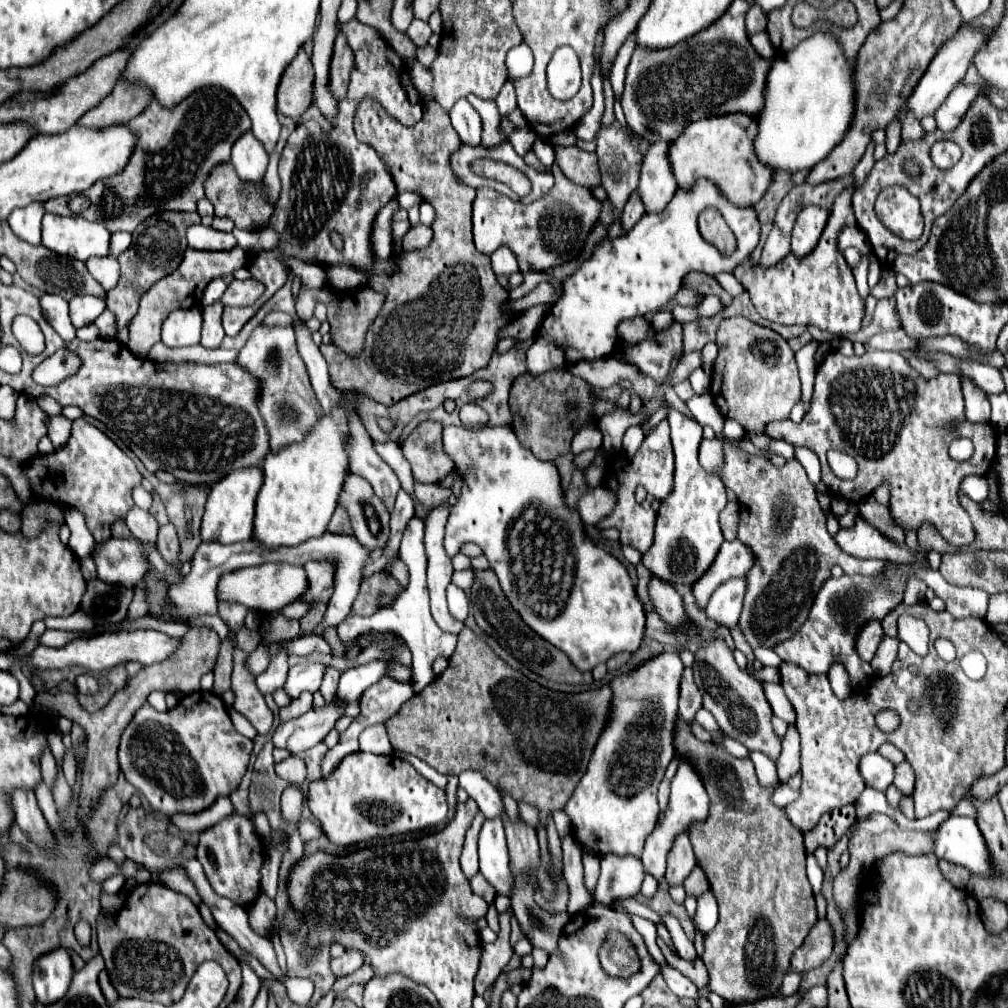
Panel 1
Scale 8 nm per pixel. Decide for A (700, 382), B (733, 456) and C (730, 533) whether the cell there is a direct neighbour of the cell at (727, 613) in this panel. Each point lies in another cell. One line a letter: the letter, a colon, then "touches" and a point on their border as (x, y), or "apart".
A: apart
B: touches (742, 600)
C: apart

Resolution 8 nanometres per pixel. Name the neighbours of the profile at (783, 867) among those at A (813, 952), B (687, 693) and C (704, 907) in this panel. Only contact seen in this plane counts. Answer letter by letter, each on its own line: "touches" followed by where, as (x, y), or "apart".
A: touches (801, 943)
B: touches (683, 719)
C: touches (717, 909)

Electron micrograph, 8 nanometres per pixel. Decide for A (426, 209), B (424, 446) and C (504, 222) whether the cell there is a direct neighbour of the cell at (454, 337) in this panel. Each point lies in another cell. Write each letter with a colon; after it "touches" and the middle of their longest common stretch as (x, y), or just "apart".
A: touches (434, 210)
B: apart
C: touches (471, 227)

